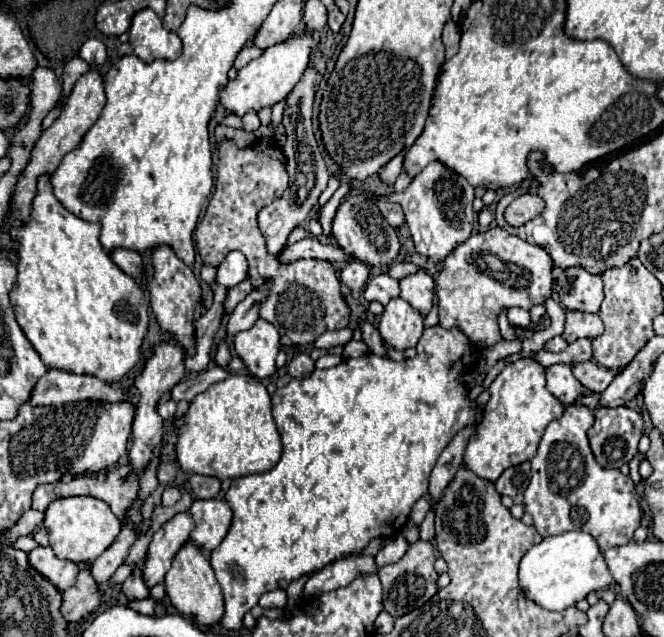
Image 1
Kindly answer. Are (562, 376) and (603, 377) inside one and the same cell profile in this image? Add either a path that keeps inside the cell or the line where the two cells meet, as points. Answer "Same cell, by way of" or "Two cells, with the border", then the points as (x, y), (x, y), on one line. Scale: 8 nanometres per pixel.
Two cells, with the border (570, 365), (573, 376), (588, 391)

